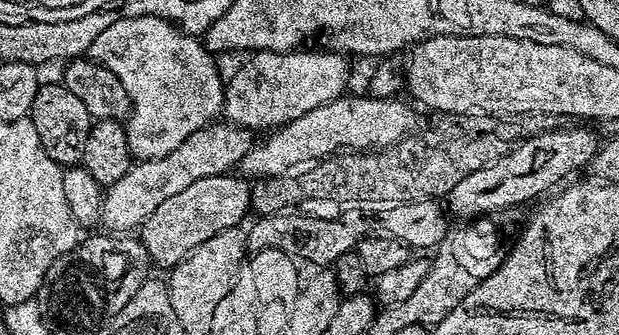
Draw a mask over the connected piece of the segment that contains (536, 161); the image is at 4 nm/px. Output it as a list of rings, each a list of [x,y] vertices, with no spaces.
[[[566,124],[559,129],[524,138],[495,162],[489,162],[484,168],[476,168],[476,172],[468,172],[468,176],[464,176],[464,180],[450,190],[449,213],[462,218],[458,220],[477,220],[483,216],[497,215],[497,210],[530,202],[537,194],[549,195],[559,185],[557,182],[561,178],[576,173],[581,166],[589,167],[593,163],[594,155],[600,149],[600,138],[586,126],[589,125]]]

